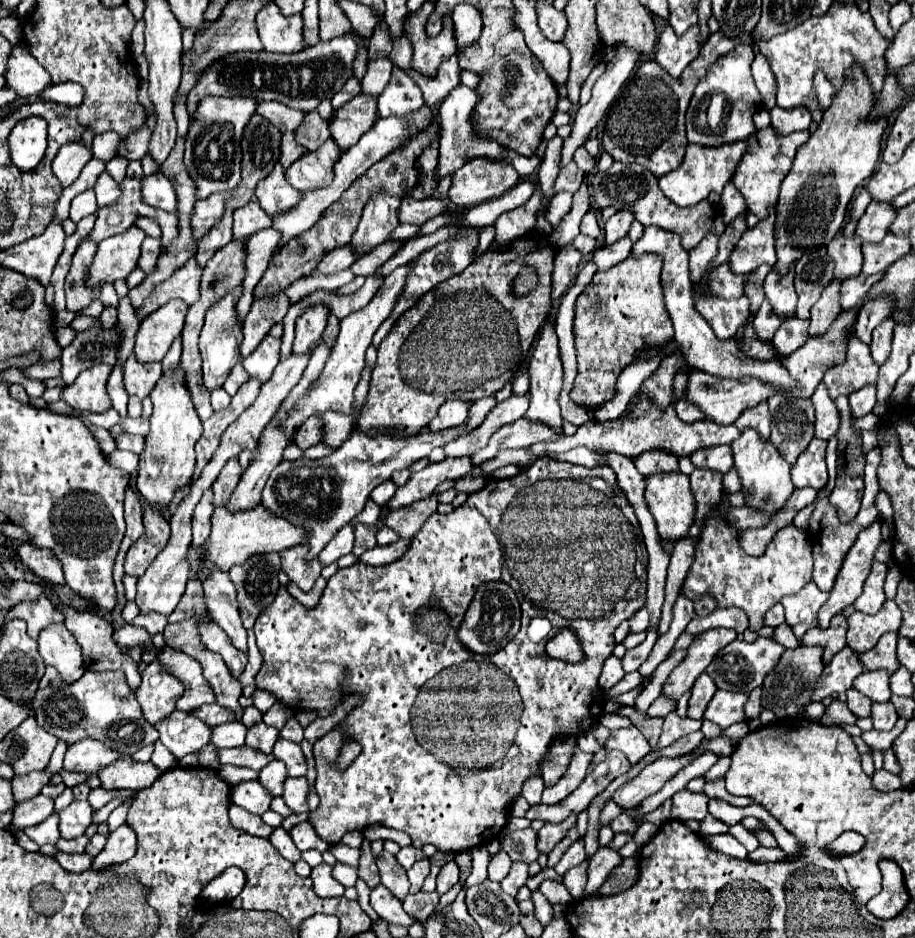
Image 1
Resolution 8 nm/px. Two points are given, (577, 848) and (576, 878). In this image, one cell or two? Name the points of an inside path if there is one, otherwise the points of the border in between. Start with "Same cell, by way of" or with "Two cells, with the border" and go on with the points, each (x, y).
Two cells, with the border (563, 876), (569, 870), (573, 870), (575, 867), (578, 867), (578, 865), (580, 865), (580, 863), (583, 863), (584, 859), (587, 858)

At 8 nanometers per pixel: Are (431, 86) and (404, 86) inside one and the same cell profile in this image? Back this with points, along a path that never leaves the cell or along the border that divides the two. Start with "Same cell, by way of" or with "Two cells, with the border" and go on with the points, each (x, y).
Two cells, with the border (405, 70), (422, 90), (425, 104)

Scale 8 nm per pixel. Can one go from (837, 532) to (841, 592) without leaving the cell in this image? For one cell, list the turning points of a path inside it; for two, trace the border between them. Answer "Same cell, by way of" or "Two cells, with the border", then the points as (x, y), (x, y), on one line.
Two cells, with the border (829, 592), (832, 590), (844, 559), (850, 547), (856, 542), (860, 531), (867, 529), (872, 523), (880, 519)

